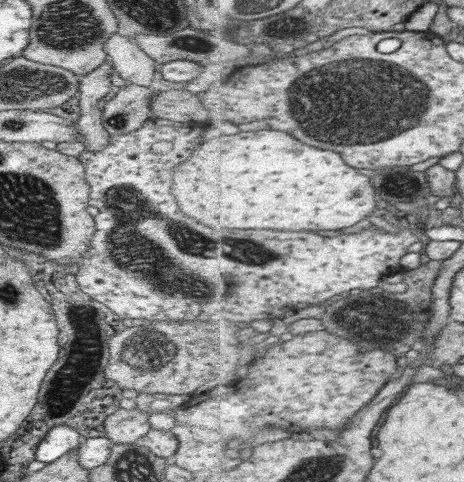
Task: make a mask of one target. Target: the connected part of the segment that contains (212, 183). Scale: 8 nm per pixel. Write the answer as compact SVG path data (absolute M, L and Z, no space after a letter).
M279 130L241 132L237 136L217 136L199 144L191 156L173 168L171 192L177 206L189 218L209 228L249 230L249 228L275 228L275 230L341 230L359 224L379 207L377 190L371 176L359 174L355 167L347 166L339 152L321 150L299 142L291 134Z

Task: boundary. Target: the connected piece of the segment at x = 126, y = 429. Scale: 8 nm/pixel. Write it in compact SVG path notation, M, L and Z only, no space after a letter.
M136 407L129 410L117 408L103 422L104 436L113 445L139 442L140 438L150 429L147 421L149 413L140 411Z

